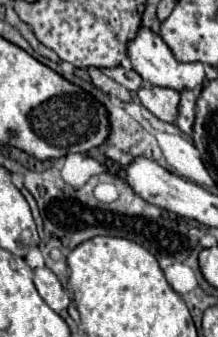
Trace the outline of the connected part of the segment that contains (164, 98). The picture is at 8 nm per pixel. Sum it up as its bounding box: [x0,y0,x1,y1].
[138,87,180,123]

